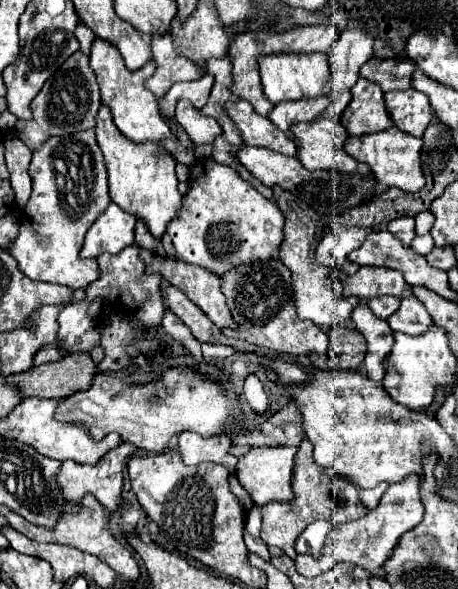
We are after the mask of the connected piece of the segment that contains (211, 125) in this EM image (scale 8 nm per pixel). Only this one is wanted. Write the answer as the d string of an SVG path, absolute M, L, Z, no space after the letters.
M189 100L177 102L175 120L185 128L185 132L189 134L189 138L195 146L213 144L215 136L221 134L221 126L213 118L201 114Z

